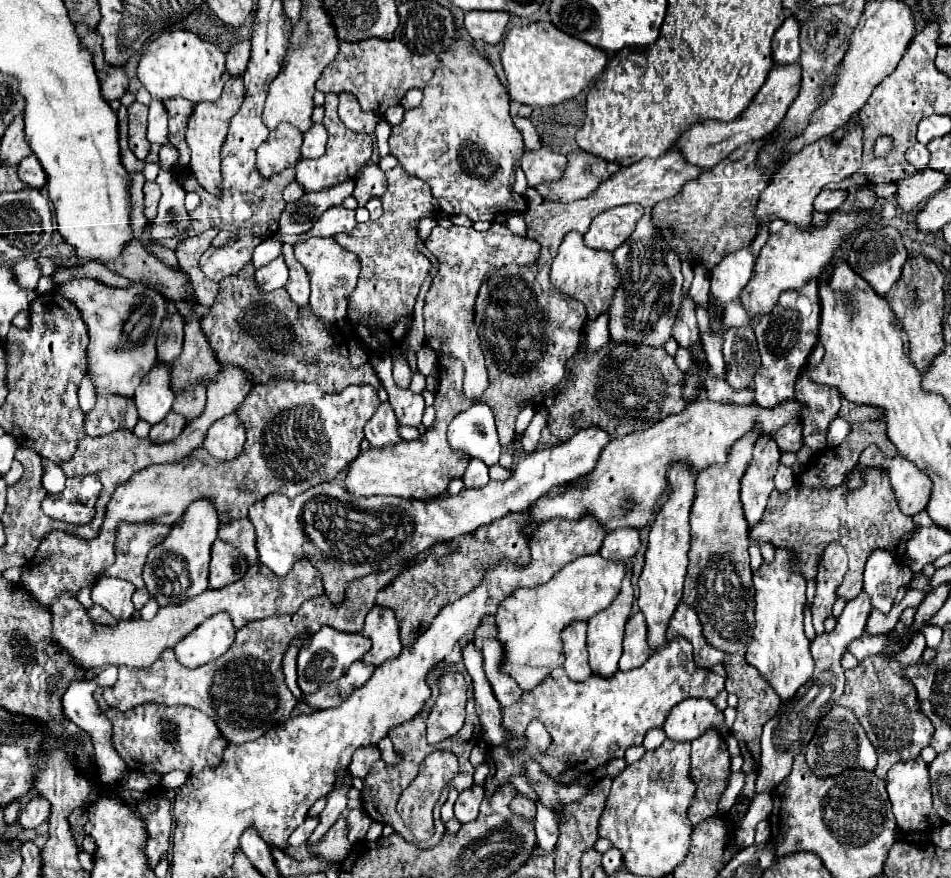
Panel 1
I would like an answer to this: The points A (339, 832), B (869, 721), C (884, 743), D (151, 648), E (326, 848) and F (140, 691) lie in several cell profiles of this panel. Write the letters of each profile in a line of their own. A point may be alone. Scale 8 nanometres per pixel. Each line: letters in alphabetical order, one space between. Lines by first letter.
A E
B C
D
F

